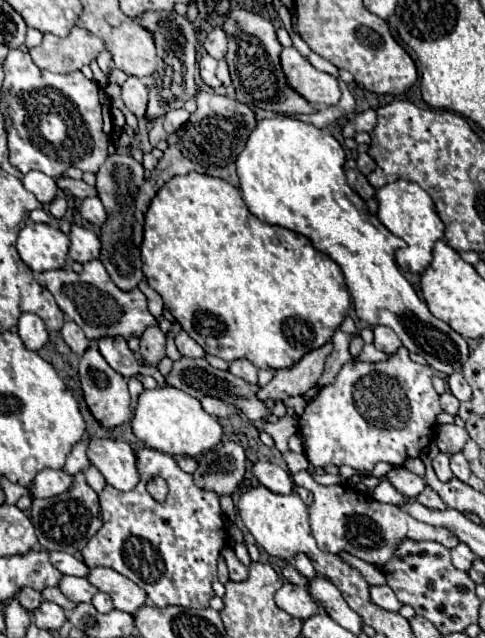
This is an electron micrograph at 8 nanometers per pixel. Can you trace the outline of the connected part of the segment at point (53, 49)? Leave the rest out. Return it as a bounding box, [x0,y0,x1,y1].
[30,27,104,73]

